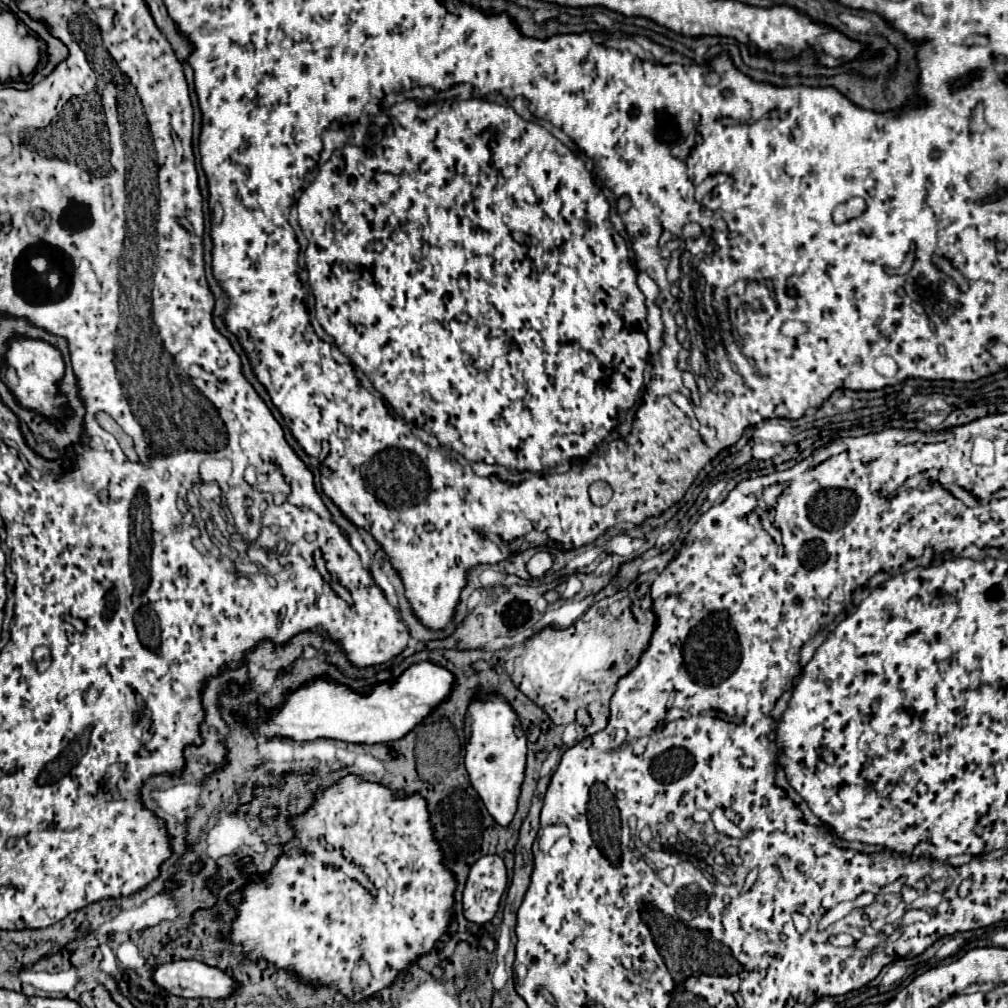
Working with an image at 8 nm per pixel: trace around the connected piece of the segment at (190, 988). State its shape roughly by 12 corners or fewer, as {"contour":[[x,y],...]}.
{"contour":[[201,961],[153,969],[155,985],[179,997],[229,997],[237,983]]}

